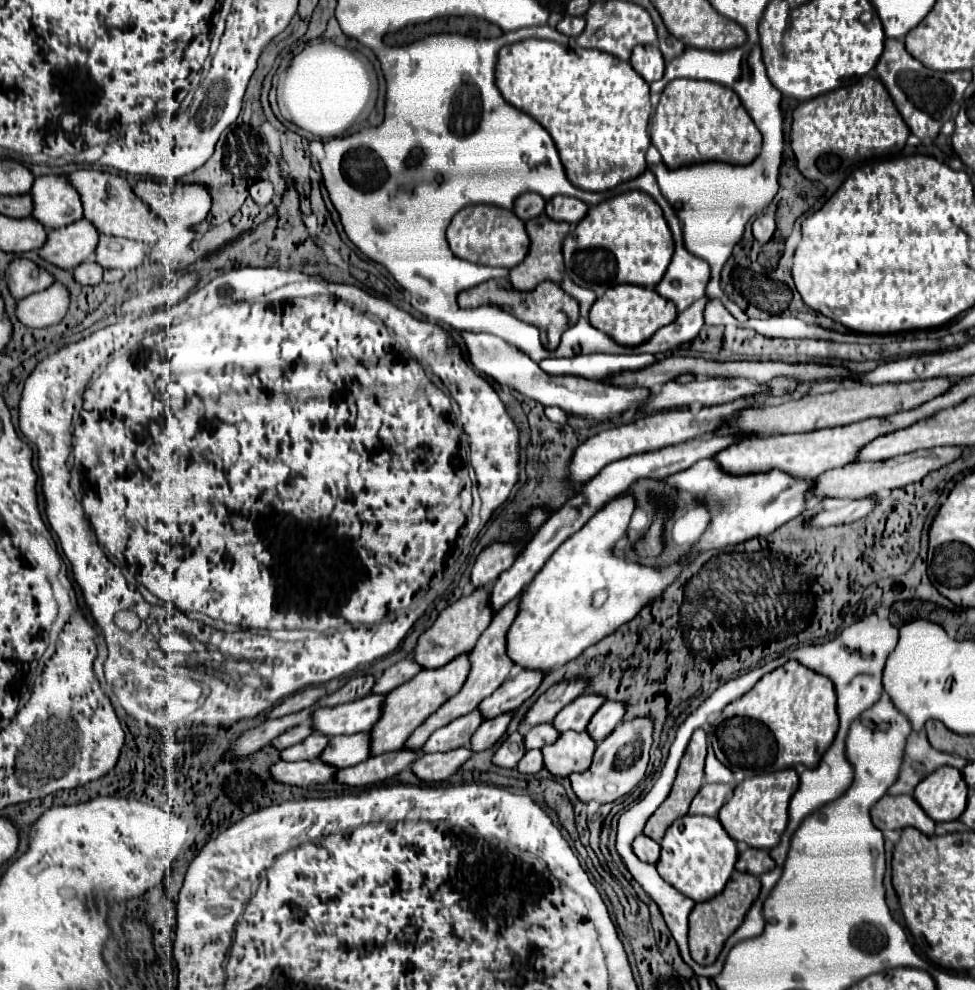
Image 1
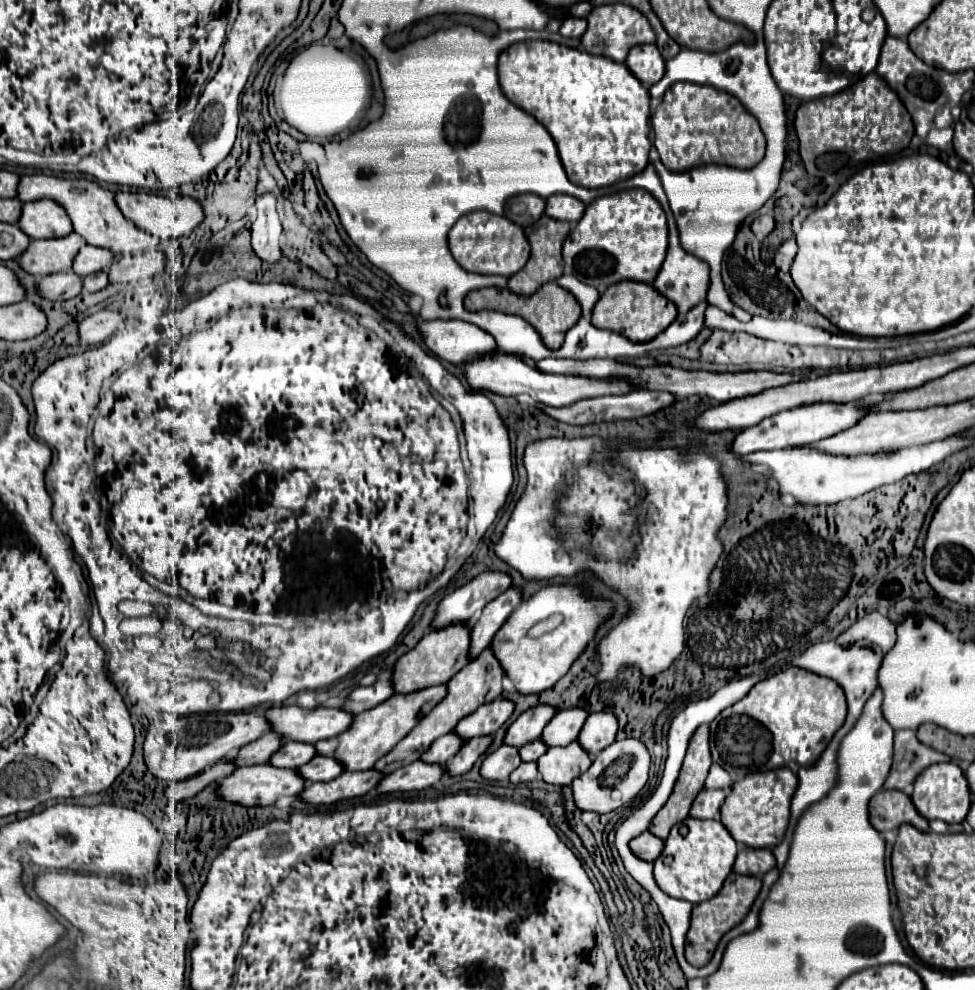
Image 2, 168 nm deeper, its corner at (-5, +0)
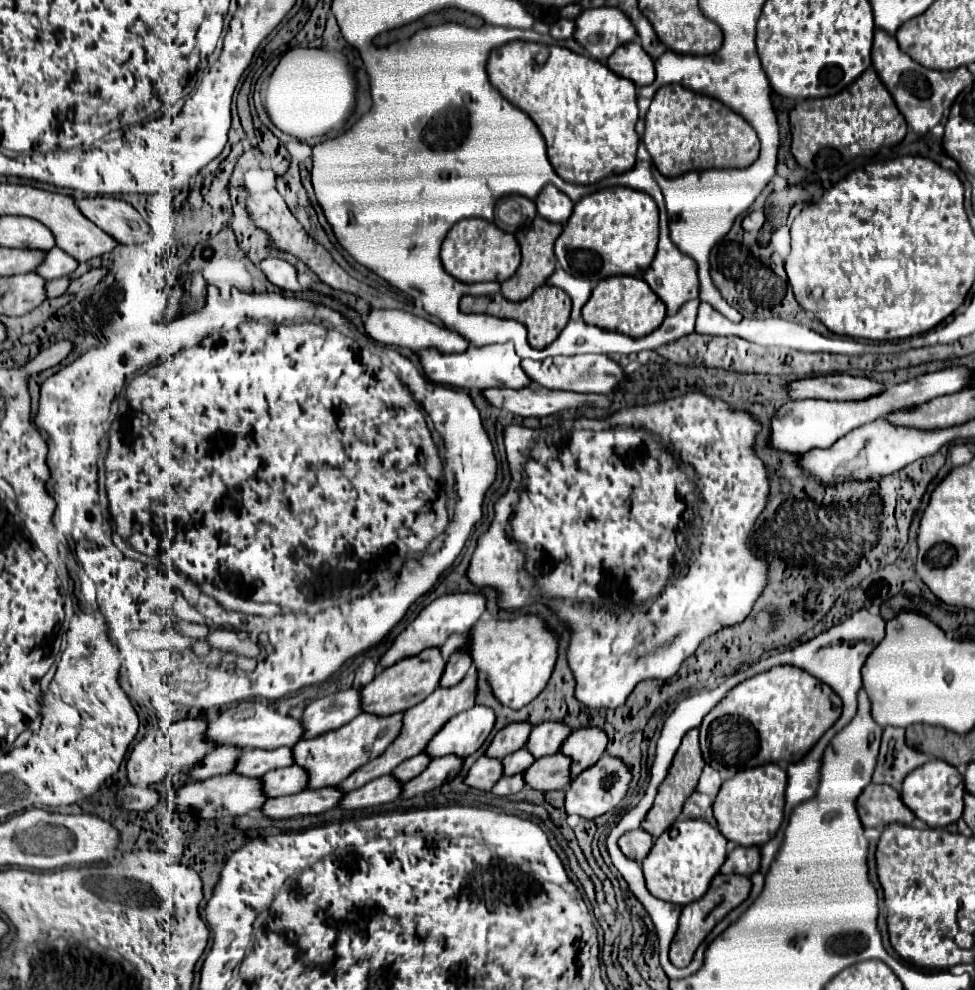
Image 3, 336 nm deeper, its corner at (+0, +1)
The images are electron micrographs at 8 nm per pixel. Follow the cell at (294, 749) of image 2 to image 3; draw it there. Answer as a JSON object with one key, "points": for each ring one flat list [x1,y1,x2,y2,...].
{"points":[[247,748,237,758,237,764,235,764,233,772,241,774,241,776,247,776,247,778,261,778,269,770,285,768,285,766,291,766,291,764,293,764,291,748,277,748,273,752]]}

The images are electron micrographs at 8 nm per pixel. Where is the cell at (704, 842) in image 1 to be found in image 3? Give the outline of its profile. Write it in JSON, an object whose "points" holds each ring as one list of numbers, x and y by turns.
{"points":[[683,820,675,822,671,830,663,832,653,844,651,852,643,860,643,876,647,890,665,902,673,902,679,906,691,904,699,900,707,888,711,878,719,872,721,864,727,856,727,840,725,836,707,824,705,820]]}

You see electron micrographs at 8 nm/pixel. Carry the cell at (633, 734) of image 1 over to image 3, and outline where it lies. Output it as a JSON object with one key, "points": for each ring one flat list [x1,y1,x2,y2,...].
{"points":[[603,754,597,764,593,764,585,772,581,772,571,782,571,786,565,794,565,812,577,814,577,816,587,818,587,820,593,820,605,812,611,812,621,802,621,798,625,796,629,782,631,782,631,770,619,758]]}

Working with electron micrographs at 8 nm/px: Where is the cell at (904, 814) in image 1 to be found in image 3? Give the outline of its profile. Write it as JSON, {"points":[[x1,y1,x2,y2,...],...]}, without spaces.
{"points":[[869,784,855,802,857,812,861,812,861,824,865,828,887,826,891,822,911,824,913,812,901,802,897,790,887,784]]}

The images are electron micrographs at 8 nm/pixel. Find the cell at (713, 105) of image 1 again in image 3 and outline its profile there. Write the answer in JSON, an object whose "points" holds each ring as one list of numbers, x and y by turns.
{"points":[[679,84,663,86,655,92,645,114,643,142,655,168,667,176,681,176,691,170,707,168,747,168,759,156,755,130,719,100,695,94]]}

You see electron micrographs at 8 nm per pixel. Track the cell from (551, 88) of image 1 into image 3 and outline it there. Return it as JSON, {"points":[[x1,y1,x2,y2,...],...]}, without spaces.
{"points":[[521,40,491,50,487,74,491,84,537,124,547,144,549,162,563,180,573,184,595,184,605,176,621,174,633,168,639,144,639,136,635,132,639,110,635,100,635,84,631,80,617,76,597,60,575,54,567,48]]}

